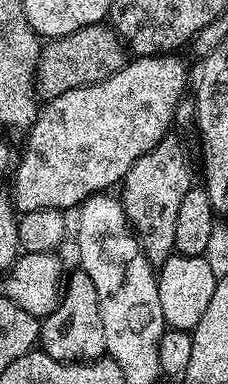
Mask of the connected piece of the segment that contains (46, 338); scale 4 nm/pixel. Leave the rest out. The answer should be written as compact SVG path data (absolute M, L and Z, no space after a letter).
M74 269L70 275L68 272L63 283L63 298L51 314L40 320L40 325L40 350L46 351L52 359L58 359L61 363L92 363L94 359L100 359L106 354L103 317L99 317L99 293L95 293L95 284L85 271Z

